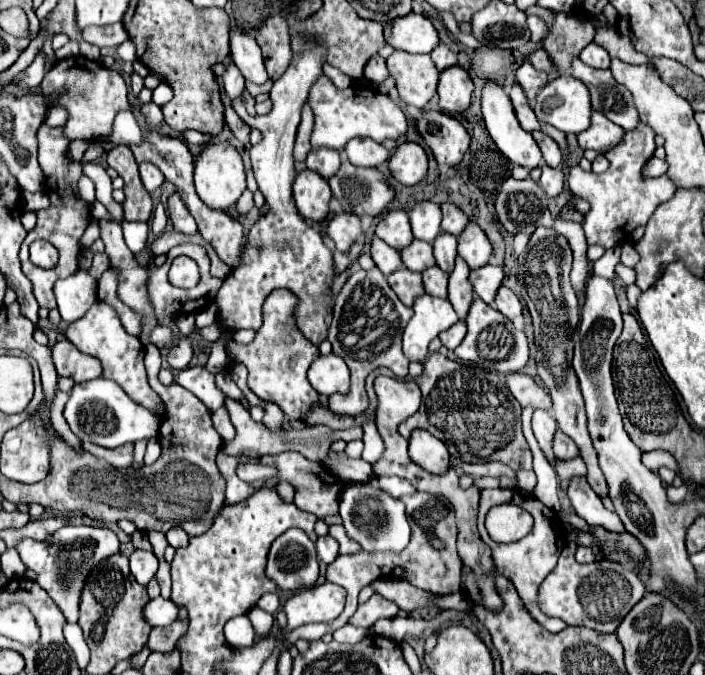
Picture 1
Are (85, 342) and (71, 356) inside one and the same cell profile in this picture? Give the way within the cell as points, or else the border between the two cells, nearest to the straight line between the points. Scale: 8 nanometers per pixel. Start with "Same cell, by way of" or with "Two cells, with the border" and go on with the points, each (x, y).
Two cells, with the border (65, 339), (72, 342), (80, 352), (100, 360), (102, 365), (101, 377)

